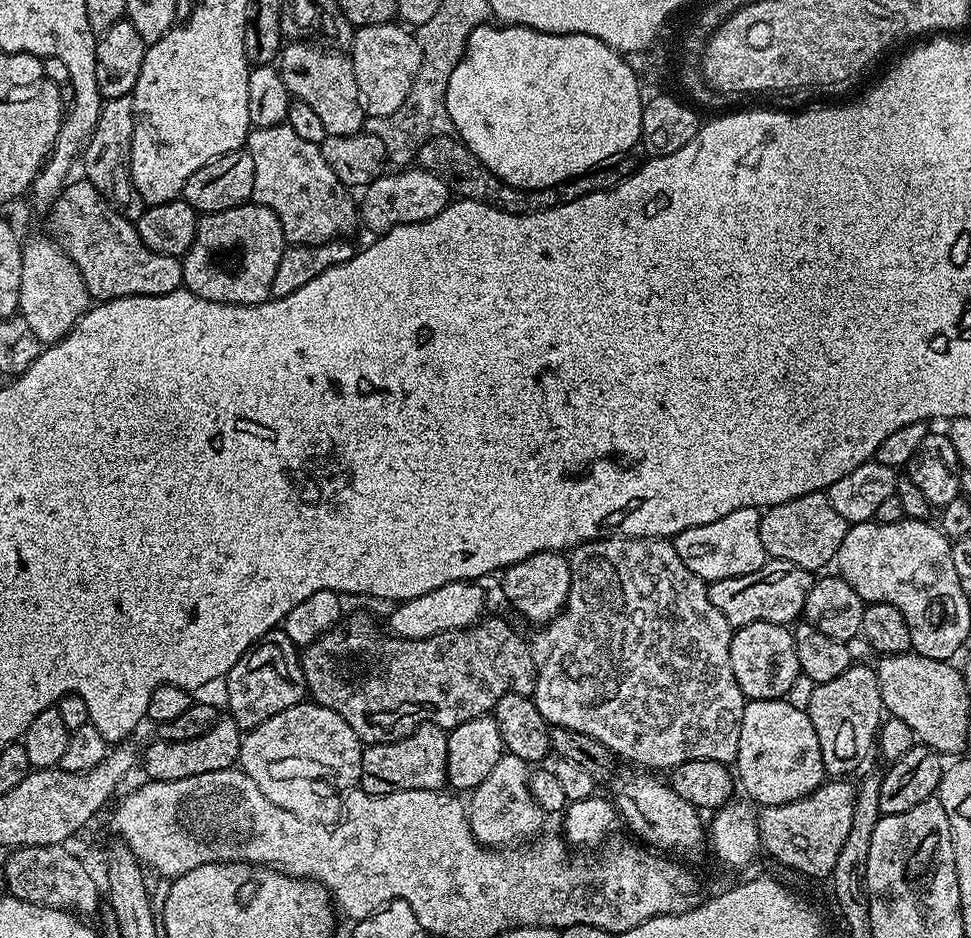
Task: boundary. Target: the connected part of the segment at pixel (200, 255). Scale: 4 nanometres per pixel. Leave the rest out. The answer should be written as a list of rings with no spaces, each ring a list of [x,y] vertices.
[[[249,202],[199,217],[194,242],[182,258],[183,287],[219,304],[263,304],[272,296],[274,270],[286,247],[284,231],[269,208]]]

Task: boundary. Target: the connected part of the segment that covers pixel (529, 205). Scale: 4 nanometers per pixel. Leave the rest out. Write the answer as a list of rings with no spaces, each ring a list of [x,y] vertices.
[[[455,135],[435,136],[430,138],[420,147],[415,158],[415,163],[425,172],[432,172],[435,176],[450,178],[450,188],[457,197],[465,200],[483,200],[491,208],[497,208],[503,212],[545,212],[551,208],[557,208],[560,204],[569,204],[578,198],[582,198],[591,192],[602,192],[613,185],[623,182],[627,176],[631,176],[633,165],[616,162],[611,165],[612,176],[604,170],[593,170],[584,173],[583,176],[574,176],[570,180],[563,180],[555,188],[542,188],[539,191],[527,188],[511,188],[503,180],[499,180],[488,167],[479,160],[473,152],[464,145],[464,141]]]

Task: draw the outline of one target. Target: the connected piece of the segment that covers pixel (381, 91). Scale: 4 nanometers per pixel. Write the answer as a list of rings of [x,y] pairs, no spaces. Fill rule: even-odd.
[[[399,23],[362,24],[353,31],[350,59],[365,117],[375,118],[394,114],[406,102],[418,66],[422,66],[422,50],[415,35]]]

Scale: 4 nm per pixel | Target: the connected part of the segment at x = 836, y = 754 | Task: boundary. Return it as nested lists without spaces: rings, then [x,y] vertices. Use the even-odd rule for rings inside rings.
[[[860,662],[853,663],[831,682],[815,685],[810,696],[808,717],[814,724],[814,734],[818,734],[818,746],[822,750],[824,771],[829,777],[844,778],[852,772],[868,756],[868,751],[873,751],[876,743],[876,733],[884,718],[883,704],[881,702],[881,687],[875,667],[866,666]]]

